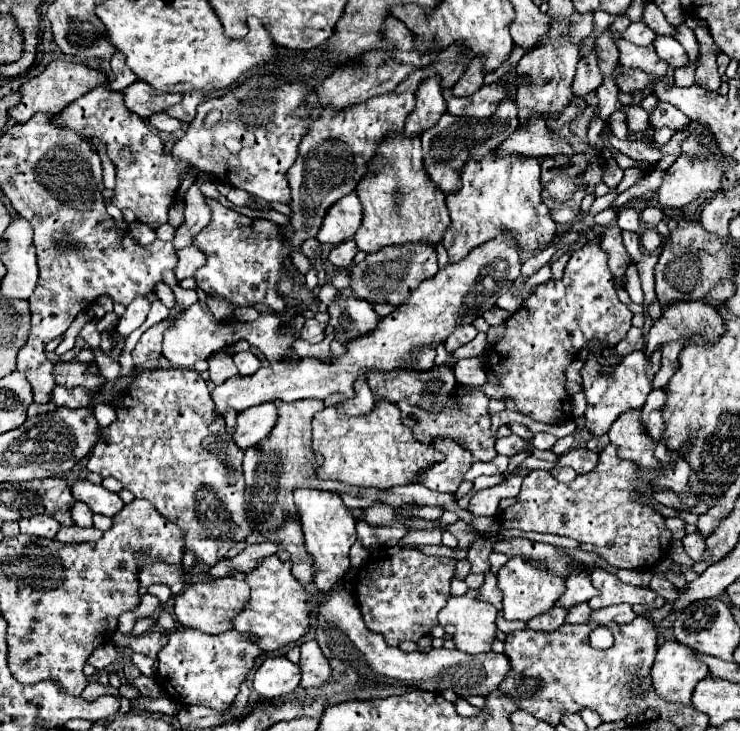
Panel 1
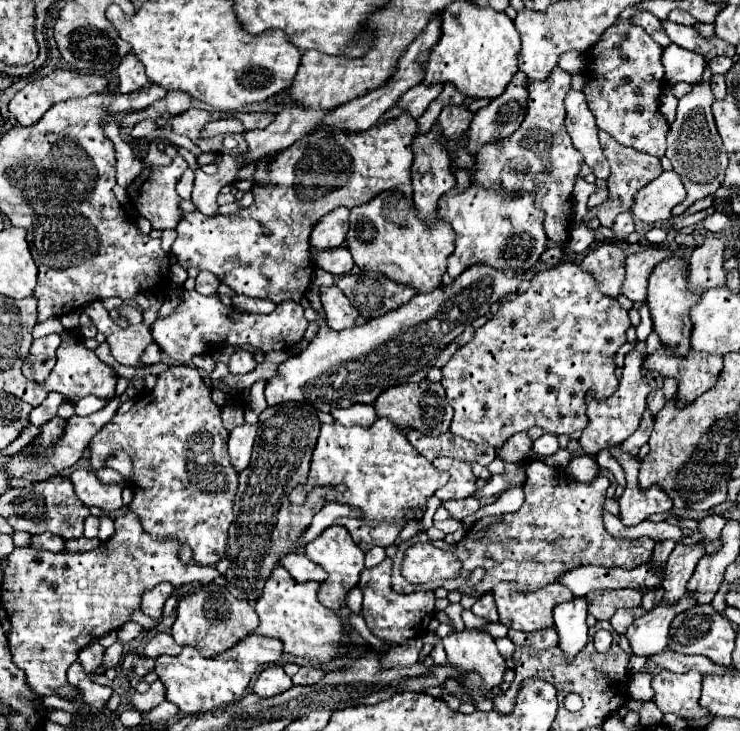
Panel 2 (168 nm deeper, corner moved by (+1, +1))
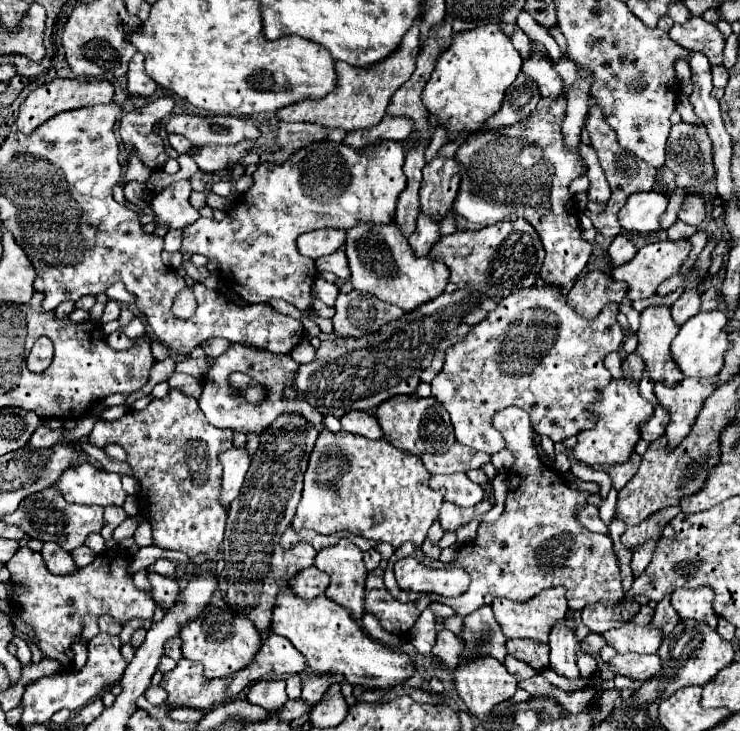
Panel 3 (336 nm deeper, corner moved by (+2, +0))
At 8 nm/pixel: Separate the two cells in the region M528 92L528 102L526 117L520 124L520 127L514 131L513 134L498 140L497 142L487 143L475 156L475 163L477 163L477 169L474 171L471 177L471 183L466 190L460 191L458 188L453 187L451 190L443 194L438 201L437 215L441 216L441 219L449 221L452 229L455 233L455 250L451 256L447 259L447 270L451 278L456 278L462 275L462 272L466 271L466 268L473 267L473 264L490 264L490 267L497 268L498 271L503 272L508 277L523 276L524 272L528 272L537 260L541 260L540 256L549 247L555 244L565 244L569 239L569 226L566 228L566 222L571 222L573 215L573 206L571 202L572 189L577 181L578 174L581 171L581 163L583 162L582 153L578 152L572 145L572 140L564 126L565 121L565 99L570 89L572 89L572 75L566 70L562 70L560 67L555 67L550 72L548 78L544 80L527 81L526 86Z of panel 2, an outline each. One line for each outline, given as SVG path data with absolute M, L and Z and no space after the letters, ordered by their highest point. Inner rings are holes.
M555 67L544 80L527 81L528 102L526 117L513 134L487 143L475 156L477 169L471 183L493 190L529 191L535 195L534 206L545 214L543 227L548 235L547 247L565 244L569 239L569 226L573 206L572 189L577 181L583 162L582 153L572 145L572 140L564 126L565 99L572 89L572 75L560 67Z
M470 183L466 190L453 187L438 201L437 215L449 221L455 233L455 250L447 259L447 270L456 278L473 264L490 264L508 277L523 276L548 248L543 227L545 214L534 206L535 195L529 191L493 190Z

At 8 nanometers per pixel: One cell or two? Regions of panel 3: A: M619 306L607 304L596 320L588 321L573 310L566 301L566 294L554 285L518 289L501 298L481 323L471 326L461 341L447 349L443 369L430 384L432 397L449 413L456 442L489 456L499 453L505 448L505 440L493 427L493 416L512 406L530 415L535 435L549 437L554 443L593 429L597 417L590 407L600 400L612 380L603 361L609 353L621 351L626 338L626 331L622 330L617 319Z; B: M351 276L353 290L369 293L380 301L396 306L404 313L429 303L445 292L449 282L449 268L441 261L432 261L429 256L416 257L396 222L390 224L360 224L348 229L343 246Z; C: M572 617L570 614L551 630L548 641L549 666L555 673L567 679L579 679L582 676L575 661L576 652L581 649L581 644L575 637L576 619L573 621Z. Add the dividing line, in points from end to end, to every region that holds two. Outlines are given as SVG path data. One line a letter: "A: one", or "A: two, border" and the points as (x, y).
A: one
B: one
C: one

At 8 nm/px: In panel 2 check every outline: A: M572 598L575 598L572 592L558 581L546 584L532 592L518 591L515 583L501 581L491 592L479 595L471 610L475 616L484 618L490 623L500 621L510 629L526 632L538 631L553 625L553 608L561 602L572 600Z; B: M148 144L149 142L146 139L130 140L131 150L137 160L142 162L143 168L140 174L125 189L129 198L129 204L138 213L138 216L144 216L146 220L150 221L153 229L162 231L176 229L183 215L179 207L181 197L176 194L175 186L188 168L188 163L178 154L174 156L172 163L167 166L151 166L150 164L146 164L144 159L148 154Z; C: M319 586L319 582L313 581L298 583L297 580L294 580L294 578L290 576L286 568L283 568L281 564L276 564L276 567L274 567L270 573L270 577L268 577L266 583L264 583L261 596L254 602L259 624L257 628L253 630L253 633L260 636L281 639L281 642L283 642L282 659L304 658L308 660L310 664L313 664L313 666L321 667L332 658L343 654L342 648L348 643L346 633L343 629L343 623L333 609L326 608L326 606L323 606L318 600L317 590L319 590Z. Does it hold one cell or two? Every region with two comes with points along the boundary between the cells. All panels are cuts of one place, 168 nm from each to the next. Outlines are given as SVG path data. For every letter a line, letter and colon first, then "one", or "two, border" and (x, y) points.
A: two, border (491, 590), (494, 605), (499, 620)
B: one
C: one

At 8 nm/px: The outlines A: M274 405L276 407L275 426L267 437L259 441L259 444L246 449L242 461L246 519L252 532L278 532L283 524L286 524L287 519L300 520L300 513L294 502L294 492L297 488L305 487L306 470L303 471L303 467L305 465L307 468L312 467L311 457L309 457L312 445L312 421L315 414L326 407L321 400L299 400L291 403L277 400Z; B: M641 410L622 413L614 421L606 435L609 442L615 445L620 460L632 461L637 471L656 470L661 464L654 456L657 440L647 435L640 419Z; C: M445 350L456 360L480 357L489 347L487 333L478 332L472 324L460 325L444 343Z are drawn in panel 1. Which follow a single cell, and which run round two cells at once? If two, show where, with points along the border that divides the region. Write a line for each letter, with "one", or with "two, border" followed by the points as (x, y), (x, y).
A: one
B: one
C: two, border (478, 332), (473, 338), (459, 346), (452, 355)

